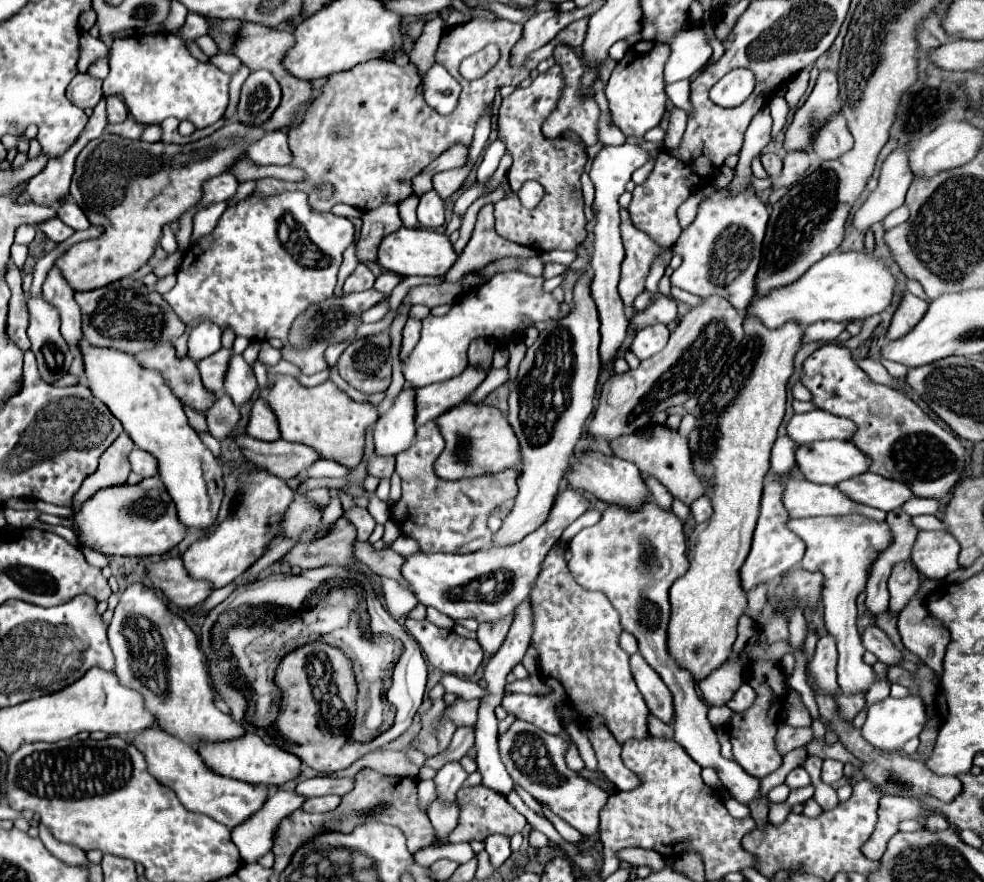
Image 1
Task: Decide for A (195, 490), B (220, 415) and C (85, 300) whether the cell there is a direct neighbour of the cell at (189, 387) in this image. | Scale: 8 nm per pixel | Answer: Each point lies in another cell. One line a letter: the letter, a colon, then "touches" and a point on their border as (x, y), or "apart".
A: touches (162, 376)
B: touches (211, 403)
C: touches (154, 349)

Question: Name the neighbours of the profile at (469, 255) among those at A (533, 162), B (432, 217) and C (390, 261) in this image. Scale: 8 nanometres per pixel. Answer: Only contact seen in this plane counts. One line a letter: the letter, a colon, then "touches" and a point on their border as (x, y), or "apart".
A: touches (508, 238)
B: apart
C: touches (452, 265)

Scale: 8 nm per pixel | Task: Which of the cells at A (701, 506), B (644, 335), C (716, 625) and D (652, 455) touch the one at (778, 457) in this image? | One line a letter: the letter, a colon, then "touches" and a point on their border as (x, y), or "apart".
A: apart
B: apart
C: touches (770, 454)
D: apart

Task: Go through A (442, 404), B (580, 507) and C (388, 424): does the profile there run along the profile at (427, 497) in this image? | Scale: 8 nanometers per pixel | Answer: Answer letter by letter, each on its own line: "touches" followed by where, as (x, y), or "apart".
A: touches (426, 423)
B: touches (454, 552)
C: touches (411, 444)

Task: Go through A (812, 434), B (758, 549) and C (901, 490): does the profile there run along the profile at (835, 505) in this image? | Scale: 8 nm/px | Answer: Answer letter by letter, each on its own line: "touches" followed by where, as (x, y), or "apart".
A: apart
B: touches (782, 498)
C: touches (859, 502)

